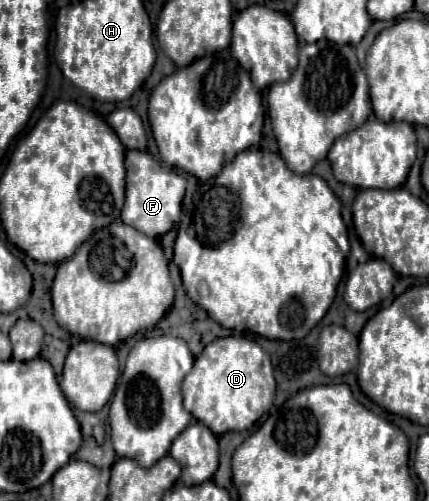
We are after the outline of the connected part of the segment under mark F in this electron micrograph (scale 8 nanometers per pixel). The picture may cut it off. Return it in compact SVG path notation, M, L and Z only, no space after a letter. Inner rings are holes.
M128 150L126 152L126 204L121 210L124 224L144 232L150 238L166 234L180 218L182 198L186 192L186 178L172 170L164 170L148 152Z

